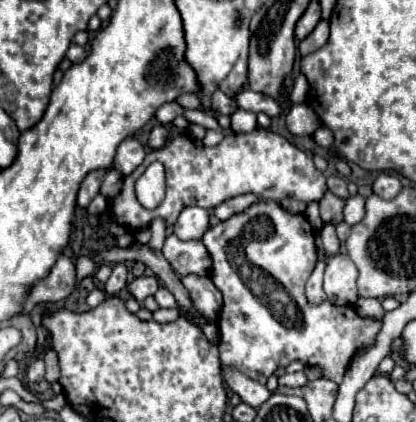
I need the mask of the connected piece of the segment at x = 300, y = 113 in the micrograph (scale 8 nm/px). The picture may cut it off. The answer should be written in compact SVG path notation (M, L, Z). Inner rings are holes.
M295 104L287 114L287 130L293 136L311 136L319 126L319 118L307 104Z

